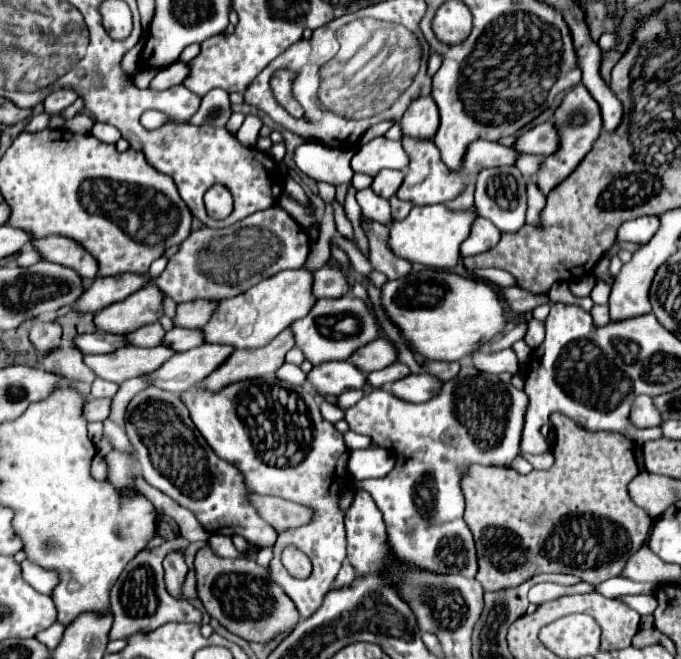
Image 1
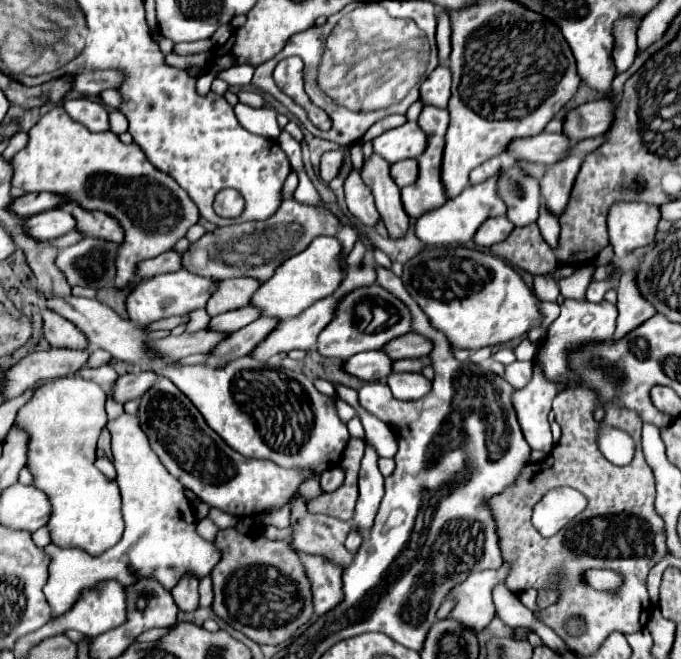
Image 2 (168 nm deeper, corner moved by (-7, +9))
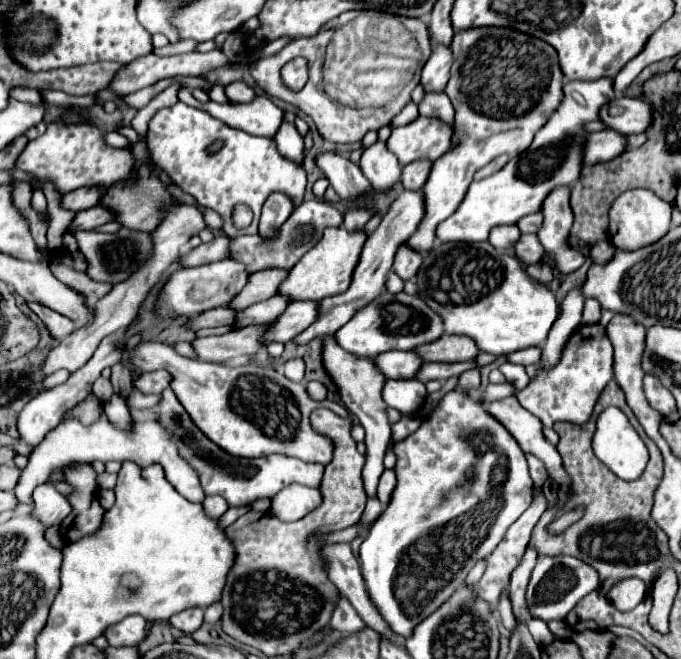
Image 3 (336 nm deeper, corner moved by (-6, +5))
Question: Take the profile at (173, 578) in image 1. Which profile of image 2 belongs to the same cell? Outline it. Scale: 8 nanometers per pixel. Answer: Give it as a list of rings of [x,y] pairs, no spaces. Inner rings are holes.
[[[186,573],[180,577],[178,585],[172,587],[172,597],[180,611],[192,611],[198,607],[198,577],[194,573]]]

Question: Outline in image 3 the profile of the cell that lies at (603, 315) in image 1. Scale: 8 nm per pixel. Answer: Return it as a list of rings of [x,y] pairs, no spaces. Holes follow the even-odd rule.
[[[583,325],[567,341],[563,359],[551,371],[537,371],[537,377],[517,393],[519,403],[545,427],[557,421],[583,425],[589,421],[599,393],[613,377],[613,347],[601,325]]]

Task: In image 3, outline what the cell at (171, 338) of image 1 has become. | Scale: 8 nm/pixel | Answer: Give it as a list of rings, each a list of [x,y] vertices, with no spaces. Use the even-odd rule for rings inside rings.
[[[275,295],[267,301],[255,303],[243,311],[237,313],[237,321],[235,327],[247,327],[247,325],[257,325],[257,323],[273,323],[291,303],[291,297],[285,295]]]

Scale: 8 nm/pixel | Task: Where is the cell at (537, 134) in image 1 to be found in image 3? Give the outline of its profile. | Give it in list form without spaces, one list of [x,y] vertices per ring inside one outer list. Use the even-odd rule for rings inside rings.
[[[617,97],[603,105],[601,121],[625,135],[643,133],[651,127],[651,105],[643,97]]]

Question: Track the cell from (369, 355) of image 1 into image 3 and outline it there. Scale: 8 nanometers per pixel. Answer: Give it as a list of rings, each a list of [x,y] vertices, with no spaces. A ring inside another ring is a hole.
[[[443,335],[439,341],[421,345],[415,349],[425,361],[473,361],[479,355],[479,349],[471,337],[463,335]]]

